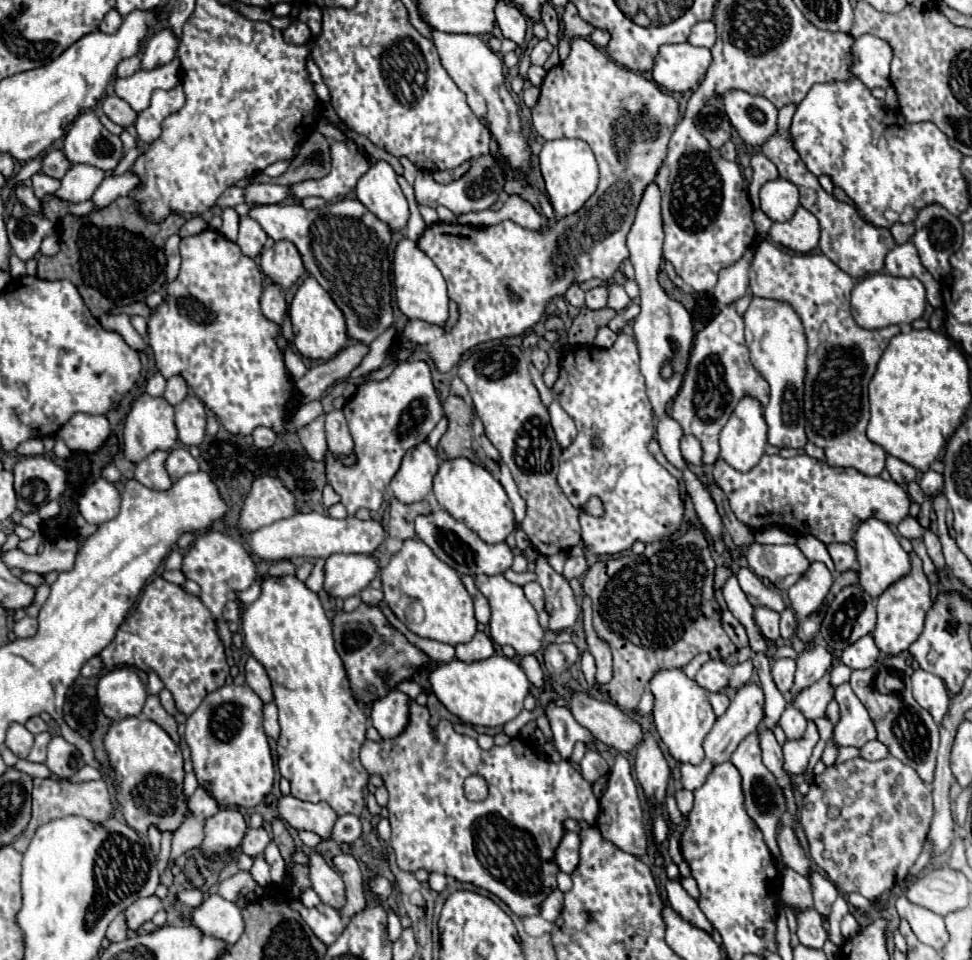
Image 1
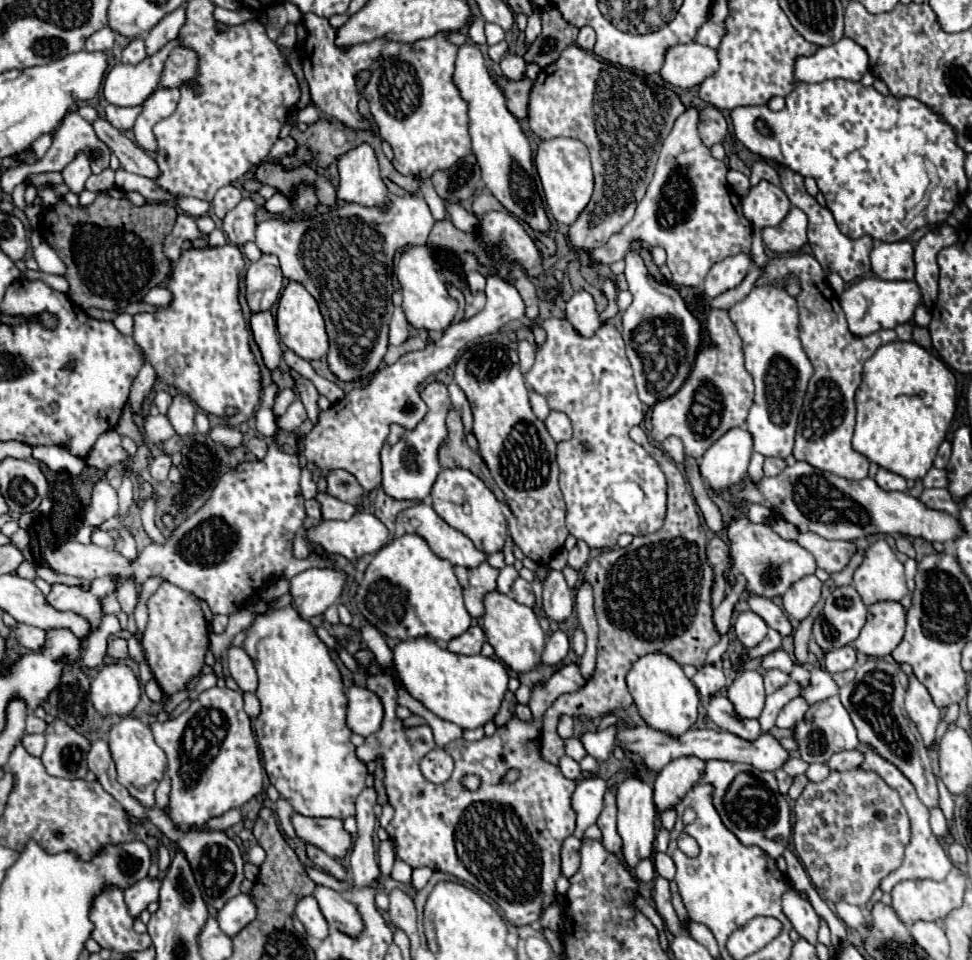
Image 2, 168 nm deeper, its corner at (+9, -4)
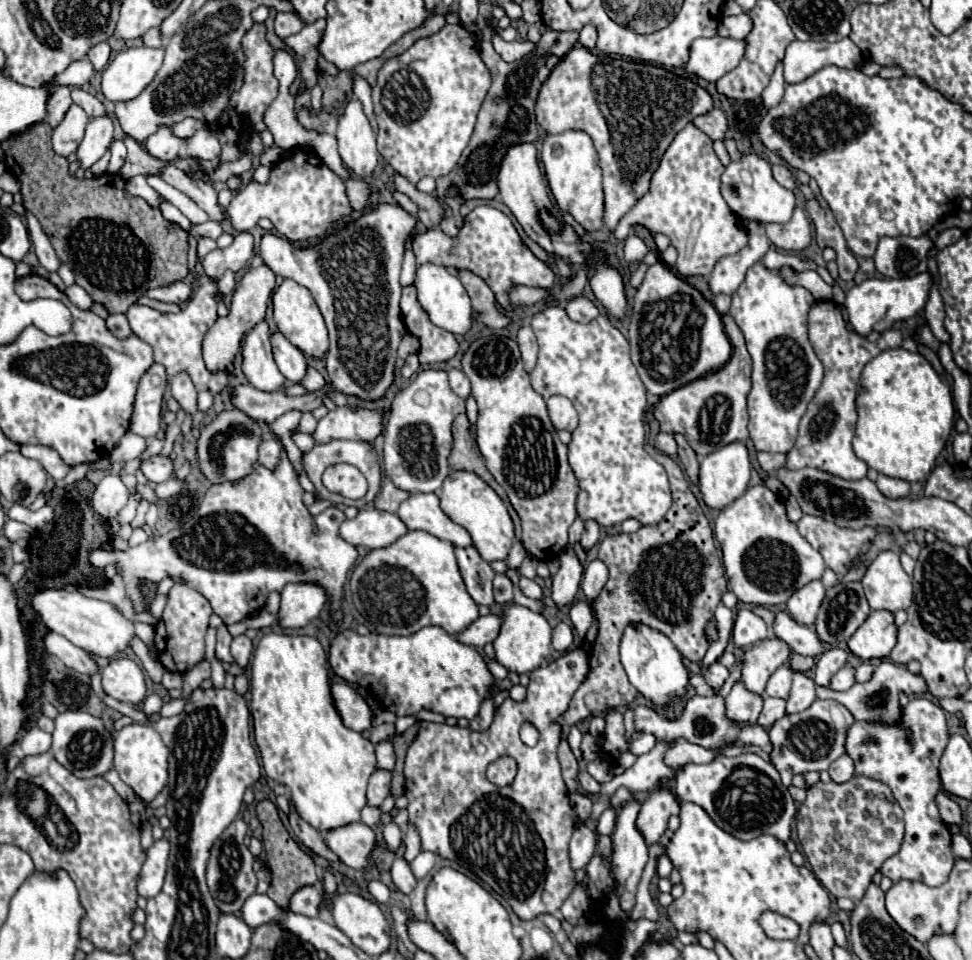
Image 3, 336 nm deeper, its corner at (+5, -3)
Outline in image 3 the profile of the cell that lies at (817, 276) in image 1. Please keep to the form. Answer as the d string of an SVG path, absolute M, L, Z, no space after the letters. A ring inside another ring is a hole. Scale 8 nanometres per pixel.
M818 300L810 308L808 334L810 334L814 352L822 360L826 372L824 372L822 386L818 388L816 396L808 404L808 412L800 422L798 440L794 448L786 454L784 468L798 470L798 468L812 466L844 480L860 480L866 476L868 466L852 450L852 438L854 438L854 426L856 426L854 398L856 398L858 378L866 362L870 362L874 356L878 356L884 350L898 348L902 344L902 334L900 330L886 330L876 342L870 342L854 332L848 332L840 314L840 306L830 300Z

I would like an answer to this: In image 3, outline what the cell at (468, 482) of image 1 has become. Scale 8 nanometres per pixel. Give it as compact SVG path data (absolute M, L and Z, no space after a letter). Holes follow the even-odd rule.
M452 472L440 490L440 506L448 518L468 530L474 548L486 562L508 558L514 544L514 524L500 496L482 478L470 472Z

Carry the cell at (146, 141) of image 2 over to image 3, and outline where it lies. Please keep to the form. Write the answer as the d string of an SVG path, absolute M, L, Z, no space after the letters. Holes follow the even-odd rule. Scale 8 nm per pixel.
M162 128L144 142L144 148L152 158L166 162L174 162L178 158L196 158L202 162L212 162L220 156L220 142L210 130L208 138L178 138L168 128Z

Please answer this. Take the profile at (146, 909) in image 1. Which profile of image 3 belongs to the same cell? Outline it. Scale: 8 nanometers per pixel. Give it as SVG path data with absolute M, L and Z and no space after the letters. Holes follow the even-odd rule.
M166 838L156 840L148 848L148 858L142 866L140 878L138 878L138 894L144 898L152 898L162 890L162 882L166 876L166 862L168 862L168 850L170 842Z

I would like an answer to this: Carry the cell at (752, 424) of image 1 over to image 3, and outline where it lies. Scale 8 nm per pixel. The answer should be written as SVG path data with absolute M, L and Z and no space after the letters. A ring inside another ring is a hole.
M732 442L730 446L724 446L712 454L708 454L702 462L700 462L700 476L698 476L698 486L702 492L702 500L708 508L726 508L728 504L732 504L736 498L740 498L750 482L750 472L752 472L752 464L748 460L748 450L742 442Z

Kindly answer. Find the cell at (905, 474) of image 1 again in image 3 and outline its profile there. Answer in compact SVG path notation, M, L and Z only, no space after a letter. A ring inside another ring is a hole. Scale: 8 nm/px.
M882 474L878 476L876 486L886 498L892 498L892 500L908 498L908 494L910 494L910 484L908 482L898 480L898 478L888 478L888 476L882 476Z

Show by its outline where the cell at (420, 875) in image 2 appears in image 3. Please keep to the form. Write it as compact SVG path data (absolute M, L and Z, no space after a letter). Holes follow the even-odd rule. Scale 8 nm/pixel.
M420 852L412 862L410 862L410 868L414 872L416 878L424 878L426 874L430 874L430 870L434 868L434 862L436 862L436 854L434 852Z

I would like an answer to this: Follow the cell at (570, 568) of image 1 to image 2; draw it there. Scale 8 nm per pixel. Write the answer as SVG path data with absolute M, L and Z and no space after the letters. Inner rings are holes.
M578 541L576 547L574 547L574 549L570 551L570 555L568 555L568 567L580 571L580 569L586 565L588 559L590 559L590 549L586 547L586 543Z

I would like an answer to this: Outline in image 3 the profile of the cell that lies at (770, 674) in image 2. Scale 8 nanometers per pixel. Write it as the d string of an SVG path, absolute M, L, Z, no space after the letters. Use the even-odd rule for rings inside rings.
M780 666L768 680L766 684L766 694L776 696L776 698L788 698L790 694L790 684L792 684L792 670L788 666Z

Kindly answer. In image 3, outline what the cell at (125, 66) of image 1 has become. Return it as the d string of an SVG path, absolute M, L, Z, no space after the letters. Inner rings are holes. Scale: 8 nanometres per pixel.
M150 28L150 30L144 34L142 40L144 40L144 46L150 46L150 48L162 48L162 46L164 46L160 28Z

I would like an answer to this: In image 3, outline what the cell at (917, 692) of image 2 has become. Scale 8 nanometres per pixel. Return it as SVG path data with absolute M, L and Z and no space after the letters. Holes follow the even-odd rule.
M912 698L902 708L902 718L894 726L902 738L910 738L910 750L892 750L892 724L856 720L846 734L846 754L854 760L854 774L884 782L904 812L904 840L892 858L888 858L880 872L892 882L916 880L928 886L940 886L950 876L954 854L950 848L950 828L942 822L936 794L942 790L938 778L938 762L948 744L948 726L944 710L928 698Z

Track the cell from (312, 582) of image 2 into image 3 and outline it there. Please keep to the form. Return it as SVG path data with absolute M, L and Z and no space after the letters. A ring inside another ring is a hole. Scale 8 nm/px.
M288 584L280 592L278 626L280 628L304 628L314 620L326 604L326 592L320 586Z

